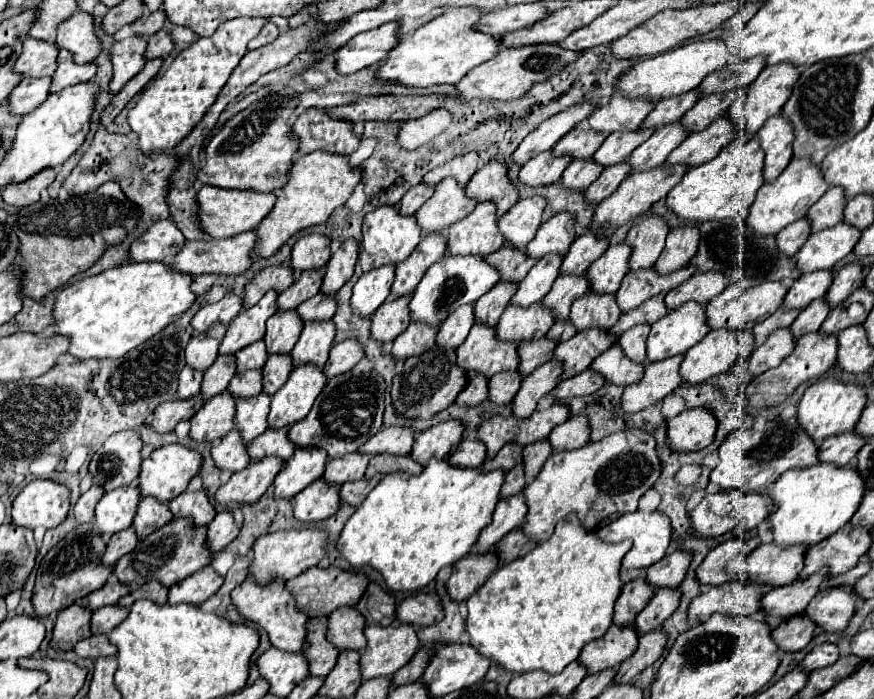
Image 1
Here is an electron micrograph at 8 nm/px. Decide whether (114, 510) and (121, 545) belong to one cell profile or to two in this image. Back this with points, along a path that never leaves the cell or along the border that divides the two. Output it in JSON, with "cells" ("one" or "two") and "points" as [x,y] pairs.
{"cells":"two","points":[[106,541],[108,541],[115,533],[118,533],[119,531],[123,531],[123,529],[128,529],[129,527],[131,527]]}

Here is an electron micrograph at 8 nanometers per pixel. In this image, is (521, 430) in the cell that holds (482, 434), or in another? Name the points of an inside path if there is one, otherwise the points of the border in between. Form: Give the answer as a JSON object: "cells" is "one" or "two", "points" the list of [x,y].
{"cells":"one","points":[[500,440]]}

